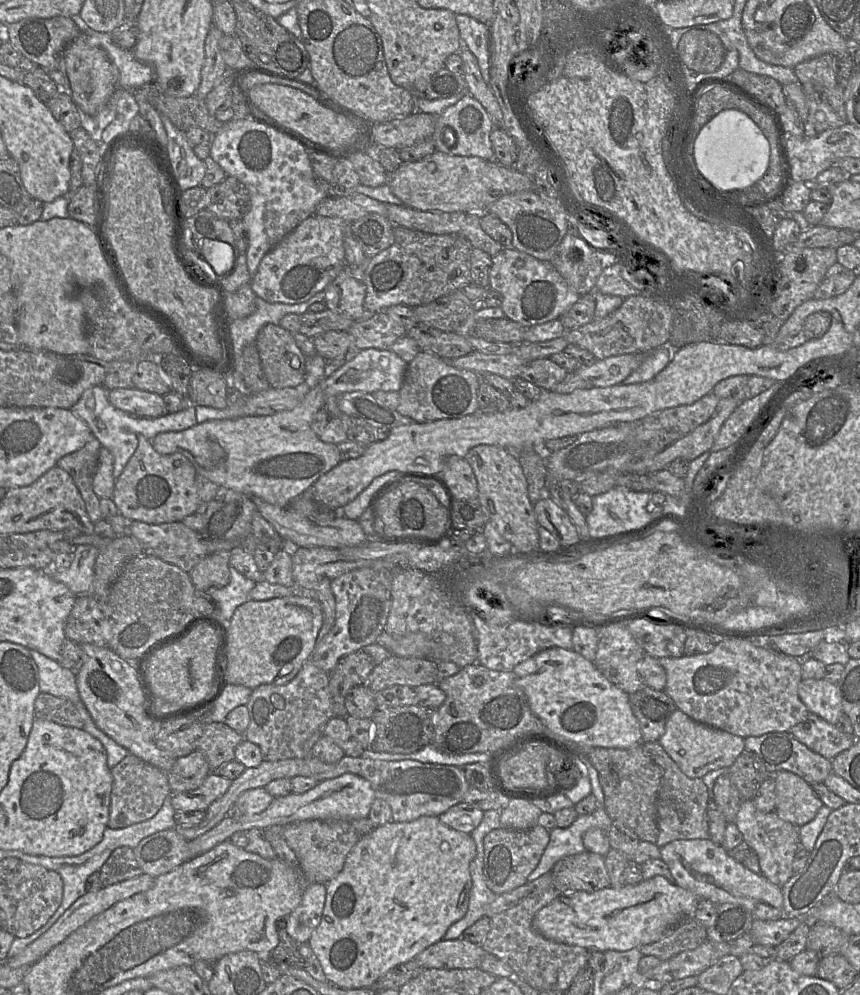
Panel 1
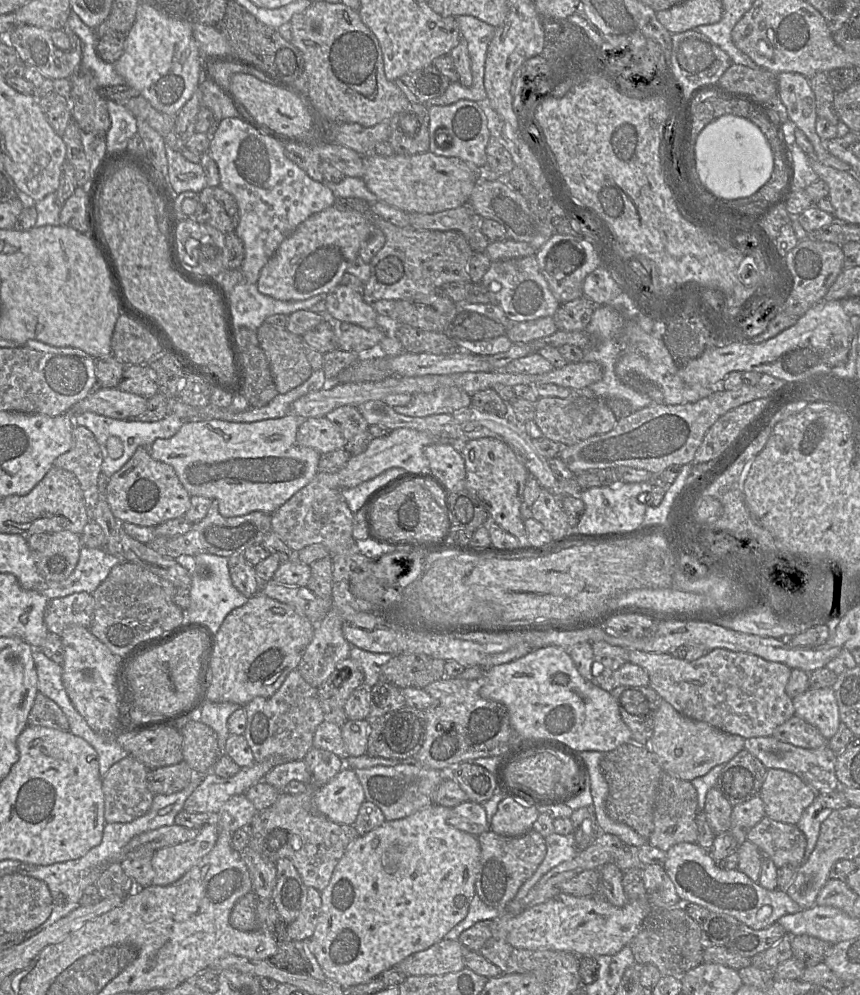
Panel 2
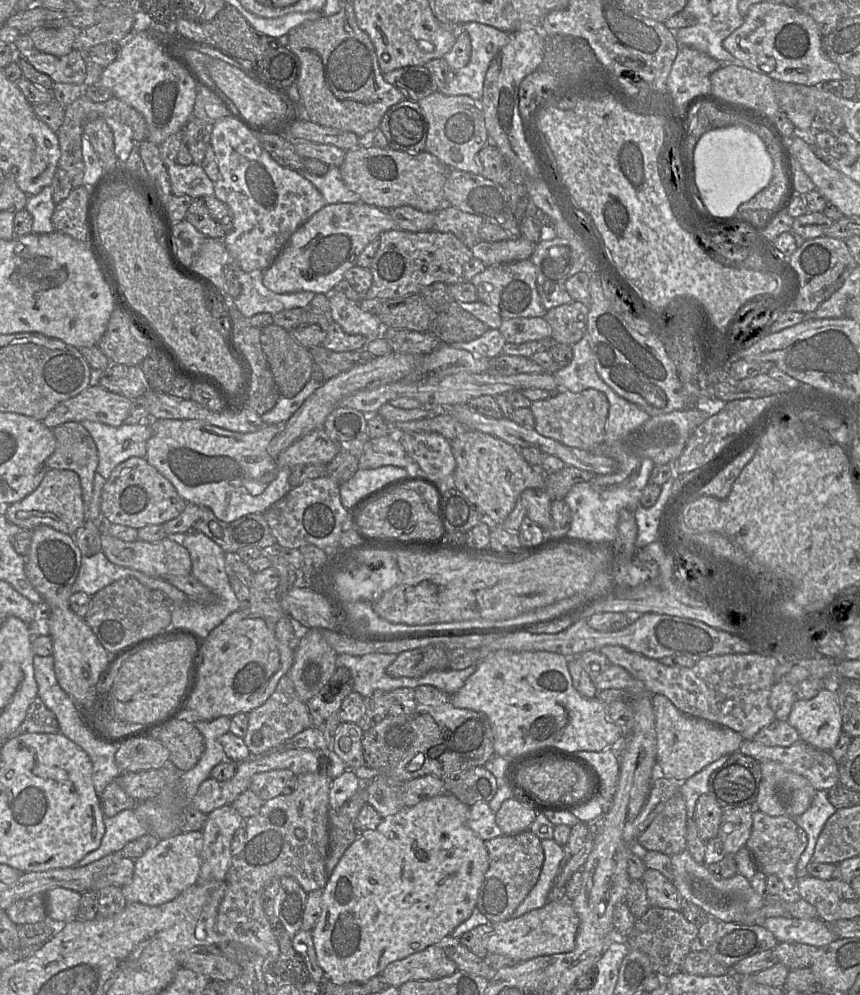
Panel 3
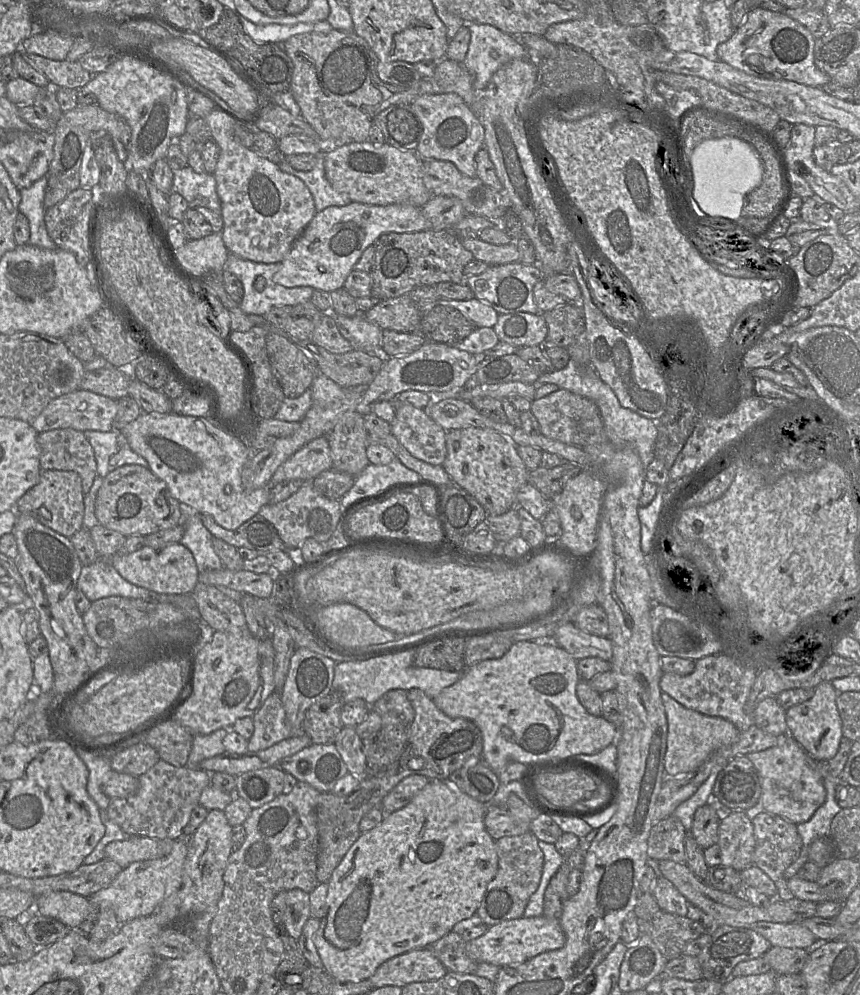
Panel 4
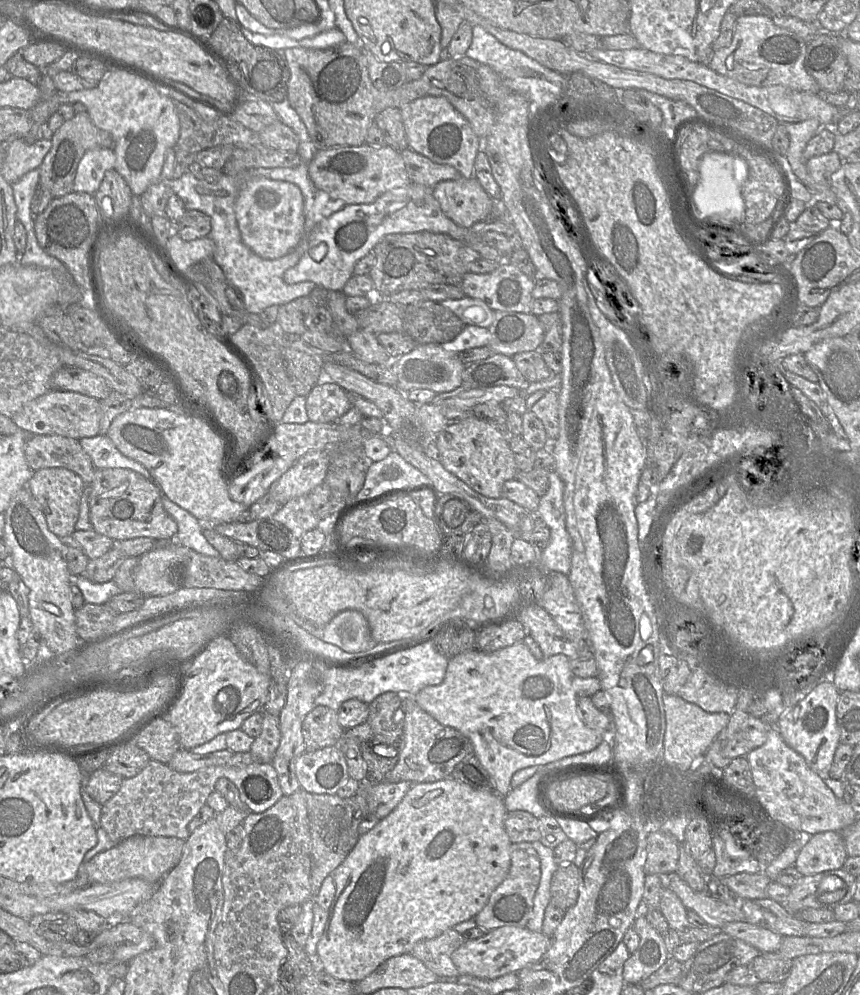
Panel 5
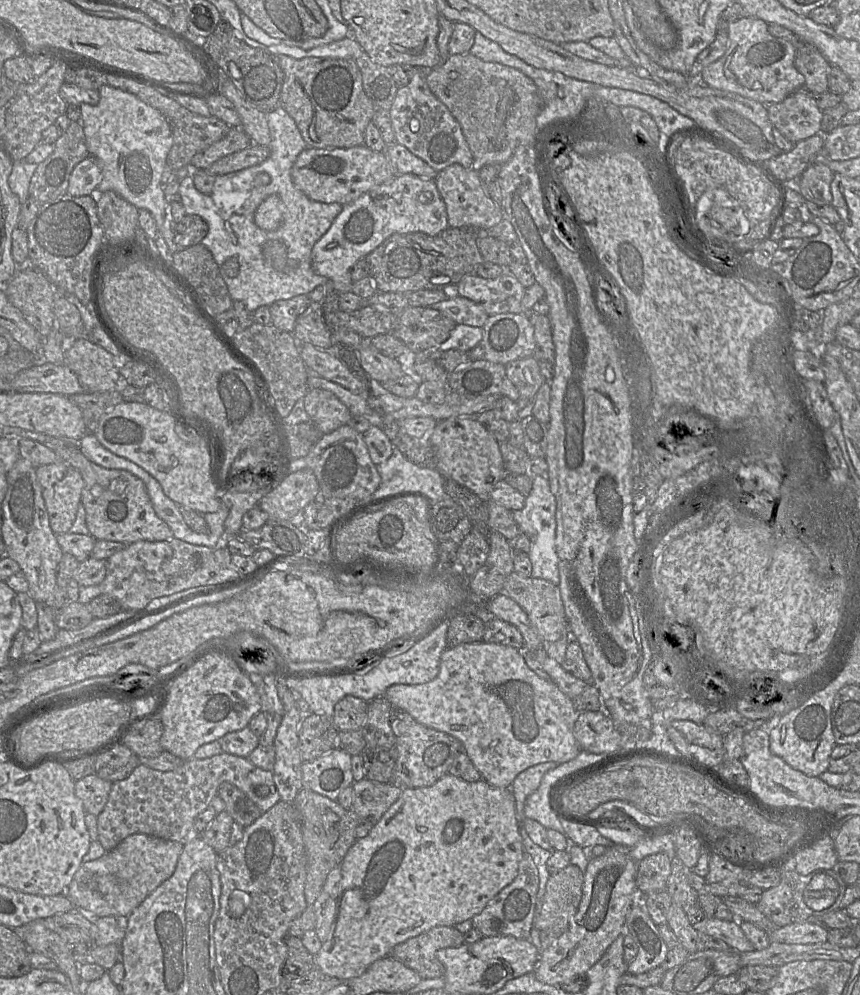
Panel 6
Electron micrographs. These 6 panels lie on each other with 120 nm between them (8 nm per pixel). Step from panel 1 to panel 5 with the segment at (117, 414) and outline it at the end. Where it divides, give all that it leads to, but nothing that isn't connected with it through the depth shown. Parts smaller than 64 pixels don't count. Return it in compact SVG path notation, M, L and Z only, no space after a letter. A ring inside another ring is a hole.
M97 435L79 440L96 469L127 468L155 483L150 472L139 462L120 452L108 435Z

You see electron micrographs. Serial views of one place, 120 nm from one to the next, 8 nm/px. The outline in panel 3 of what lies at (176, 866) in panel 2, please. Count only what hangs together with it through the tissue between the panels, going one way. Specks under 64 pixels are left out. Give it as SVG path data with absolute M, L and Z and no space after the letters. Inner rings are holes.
M202 831L178 833L160 840L158 844L135 859L132 880L121 887L126 901L158 906L173 900L185 889L198 882L202 863L202 845Z

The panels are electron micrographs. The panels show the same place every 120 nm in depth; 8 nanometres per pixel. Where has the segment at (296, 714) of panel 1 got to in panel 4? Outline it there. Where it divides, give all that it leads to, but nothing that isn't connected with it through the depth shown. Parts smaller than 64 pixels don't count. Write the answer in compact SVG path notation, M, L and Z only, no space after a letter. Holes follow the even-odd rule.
M272 692L252 716L254 732L248 739L248 751L256 752L291 737L280 692Z

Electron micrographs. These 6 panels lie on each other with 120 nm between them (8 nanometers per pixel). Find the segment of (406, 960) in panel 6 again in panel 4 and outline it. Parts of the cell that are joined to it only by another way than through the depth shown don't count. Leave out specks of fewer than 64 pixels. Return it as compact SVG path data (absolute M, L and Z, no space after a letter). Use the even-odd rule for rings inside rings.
M451 931L428 948L423 949L431 950L448 972L474 974L478 966L478 963L467 955L466 943L461 935Z

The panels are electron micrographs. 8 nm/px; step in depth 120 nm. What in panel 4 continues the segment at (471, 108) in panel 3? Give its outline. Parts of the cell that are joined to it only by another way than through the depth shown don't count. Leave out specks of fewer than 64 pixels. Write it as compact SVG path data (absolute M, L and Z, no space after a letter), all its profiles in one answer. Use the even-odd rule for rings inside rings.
M455 93L425 94L411 103L422 133L416 153L422 159L452 162L468 177L476 177L475 155L484 147L484 128L474 111Z

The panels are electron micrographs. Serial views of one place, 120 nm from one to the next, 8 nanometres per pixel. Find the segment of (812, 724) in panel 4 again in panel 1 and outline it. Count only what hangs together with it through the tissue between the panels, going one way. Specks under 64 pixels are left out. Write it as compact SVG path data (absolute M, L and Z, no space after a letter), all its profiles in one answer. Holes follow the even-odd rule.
M802 679L798 694L811 714L816 714L835 725L842 710L841 693L838 684L822 679Z

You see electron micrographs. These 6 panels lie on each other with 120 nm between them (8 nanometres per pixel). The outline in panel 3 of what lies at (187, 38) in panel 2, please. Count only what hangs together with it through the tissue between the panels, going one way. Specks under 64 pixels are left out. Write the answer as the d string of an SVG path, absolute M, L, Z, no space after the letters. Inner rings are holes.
M141 10L141 22L143 20L150 23L153 26L153 30L149 32L142 31L140 29L141 23L138 23L138 21L135 22L133 35L122 43L122 50L119 57L103 69L99 84L110 89L114 97L124 101L141 113L147 126L146 139L155 145L160 145L167 137L182 130L192 117L197 82L192 79L179 60L170 54L169 49L163 46L155 32L163 31L167 26L156 25Z

